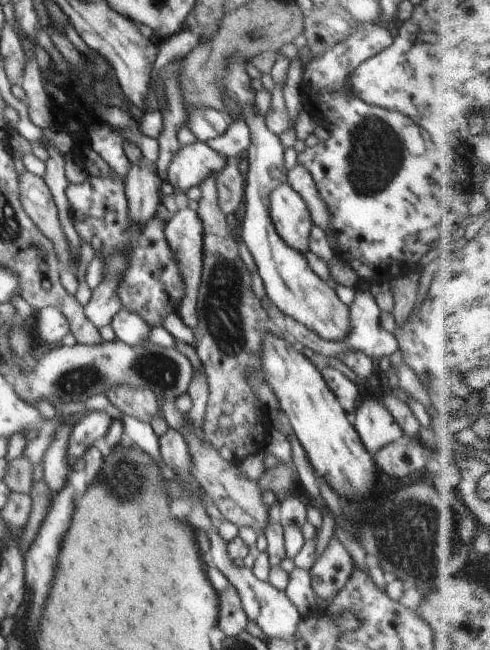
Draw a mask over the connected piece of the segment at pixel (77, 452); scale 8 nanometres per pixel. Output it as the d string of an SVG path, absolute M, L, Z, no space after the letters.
M102 410L88 411L88 414L74 425L68 440L68 466L70 466L70 476L74 470L77 460L84 458L86 450L90 450L94 443L102 436L106 435L110 426L110 414Z

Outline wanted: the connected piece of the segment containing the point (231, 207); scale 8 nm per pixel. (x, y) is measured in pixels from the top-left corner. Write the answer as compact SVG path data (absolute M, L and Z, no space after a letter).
M232 157L215 175L218 206L224 214L234 213L244 205L245 181L238 170L239 158Z

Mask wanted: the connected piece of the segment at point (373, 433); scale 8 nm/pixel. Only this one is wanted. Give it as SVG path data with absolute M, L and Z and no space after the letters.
M368 395L354 412L353 426L372 457L386 445L405 440L400 425L390 411L379 399Z

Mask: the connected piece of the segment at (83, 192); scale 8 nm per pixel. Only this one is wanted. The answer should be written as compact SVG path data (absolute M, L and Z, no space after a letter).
M114 171L108 178L89 175L82 183L69 184L65 194L70 203L69 216L74 220L74 228L78 236L96 250L95 254L98 254L102 260L106 261L106 258L110 258L116 252L126 252L128 268L126 268L126 272L124 272L124 276L118 284L118 298L122 302L122 309L142 316L150 327L155 326L155 324L150 324L150 310L154 310L154 316L163 317L168 312L176 310L172 308L170 302L172 302L172 298L182 298L184 296L184 281L180 276L180 270L178 270L178 261L174 260L174 252L170 250L170 245L165 237L163 231L165 224L156 215L152 216L152 220L148 220L144 226L138 226L138 224L130 222L125 195L125 182L122 182L122 178Z

